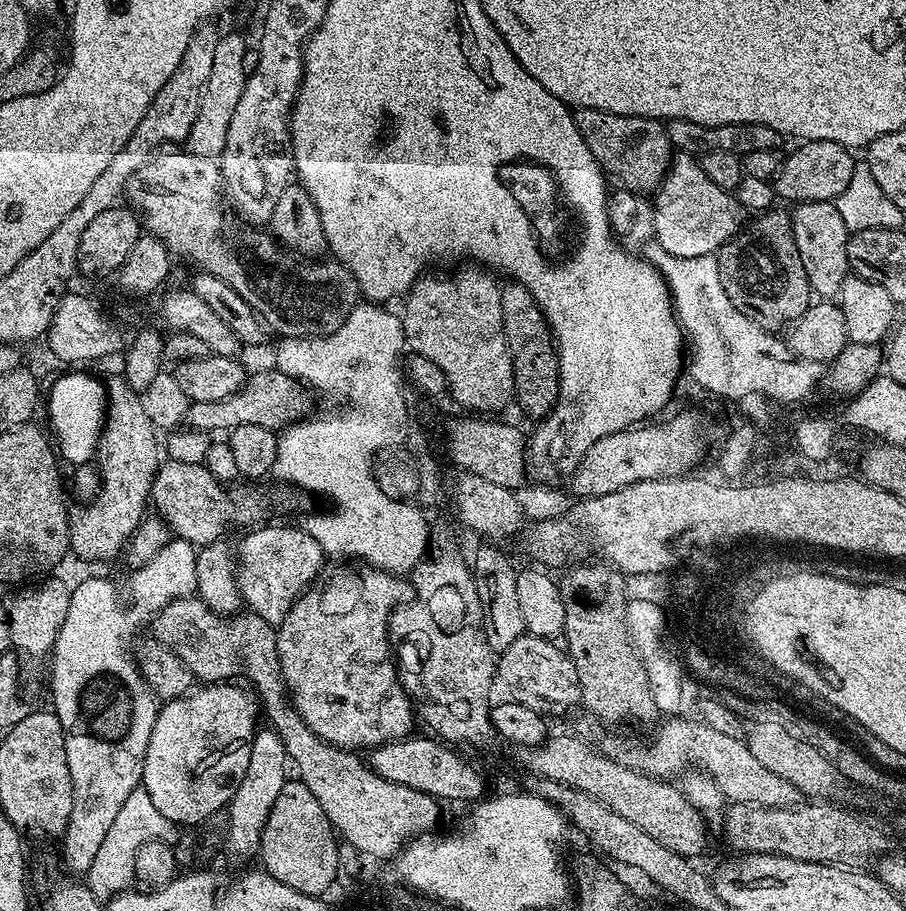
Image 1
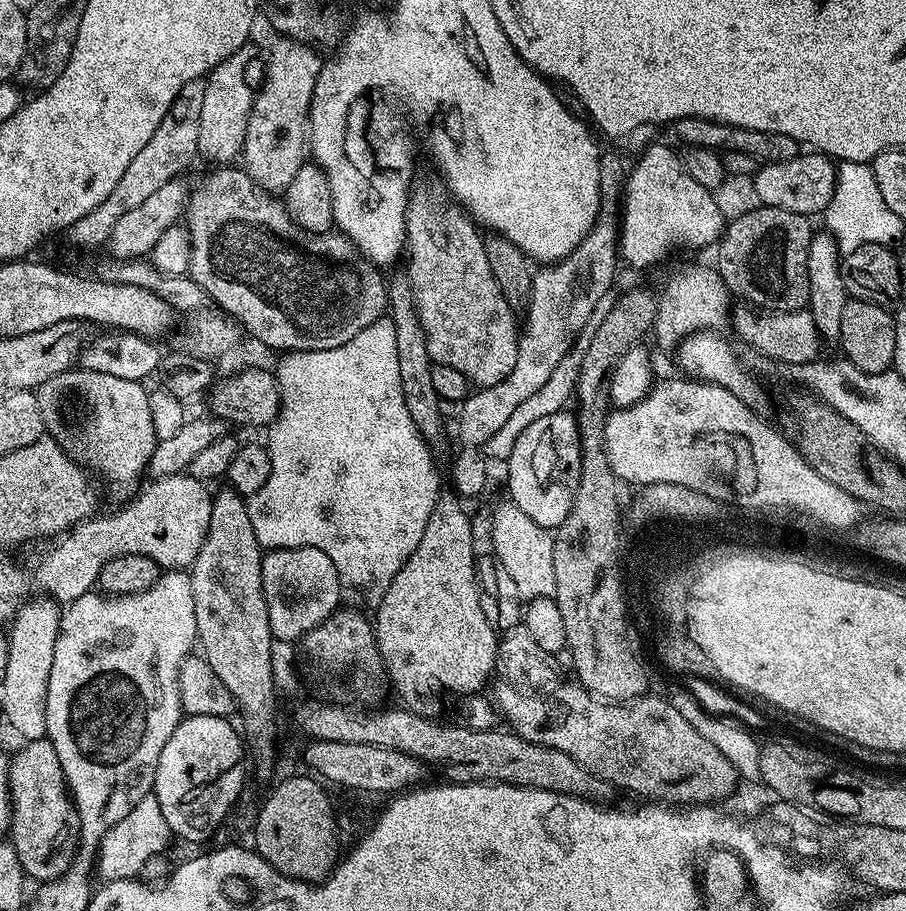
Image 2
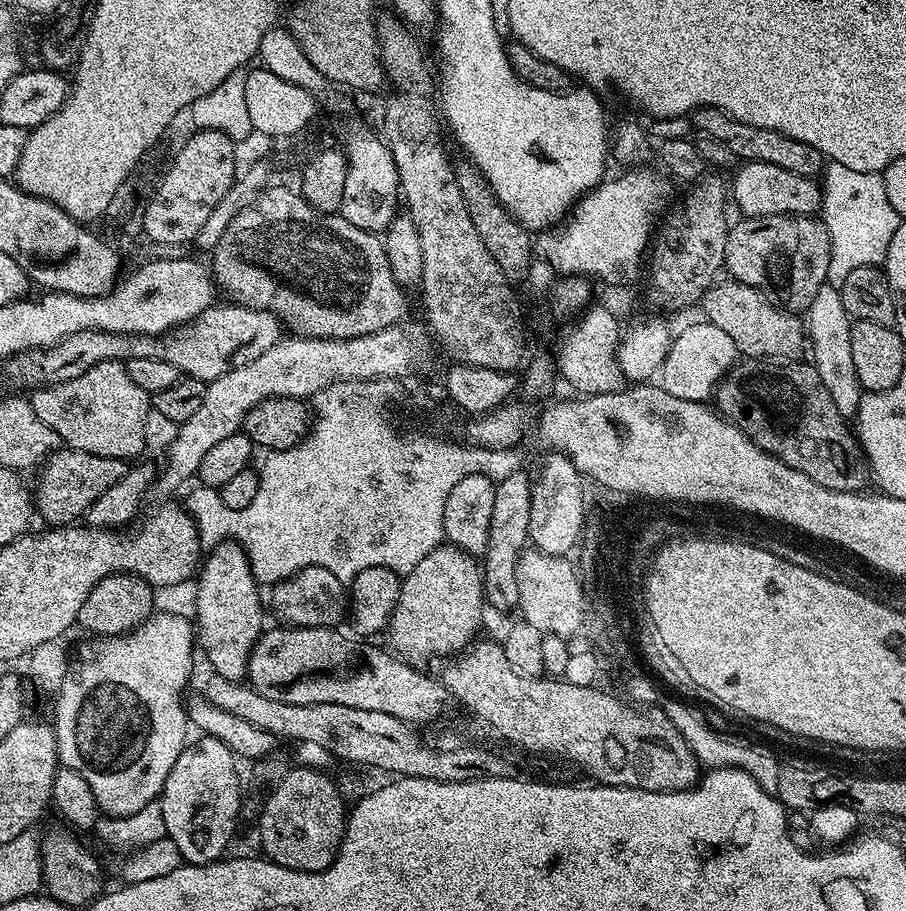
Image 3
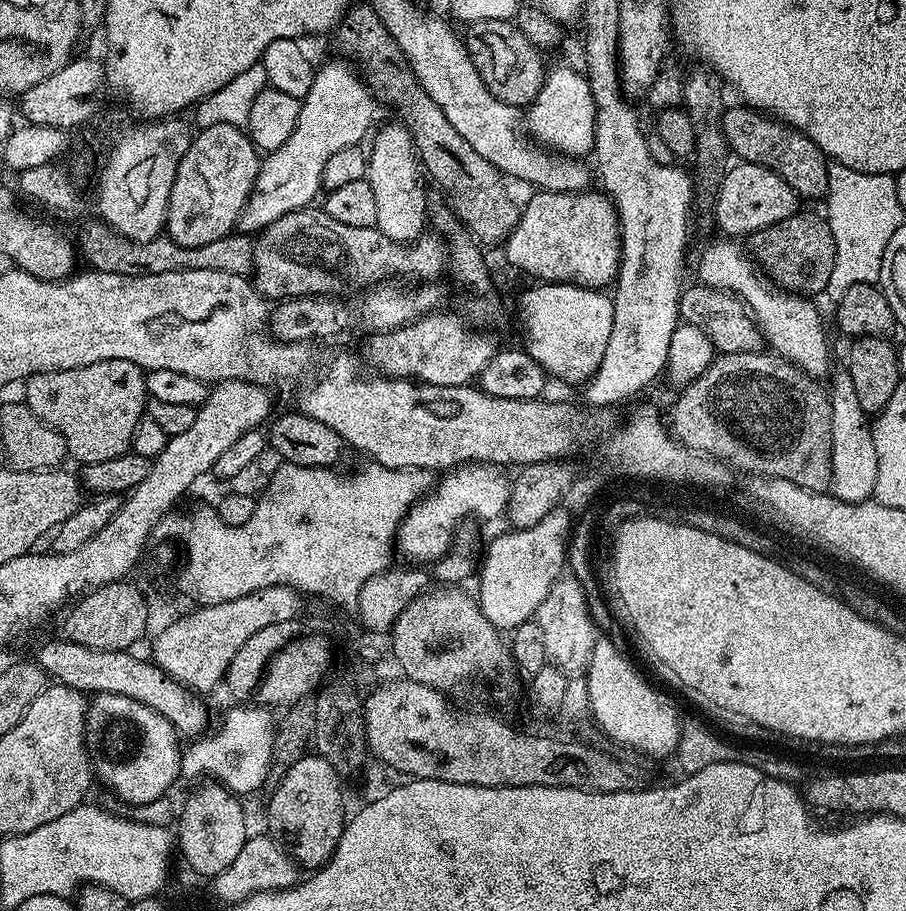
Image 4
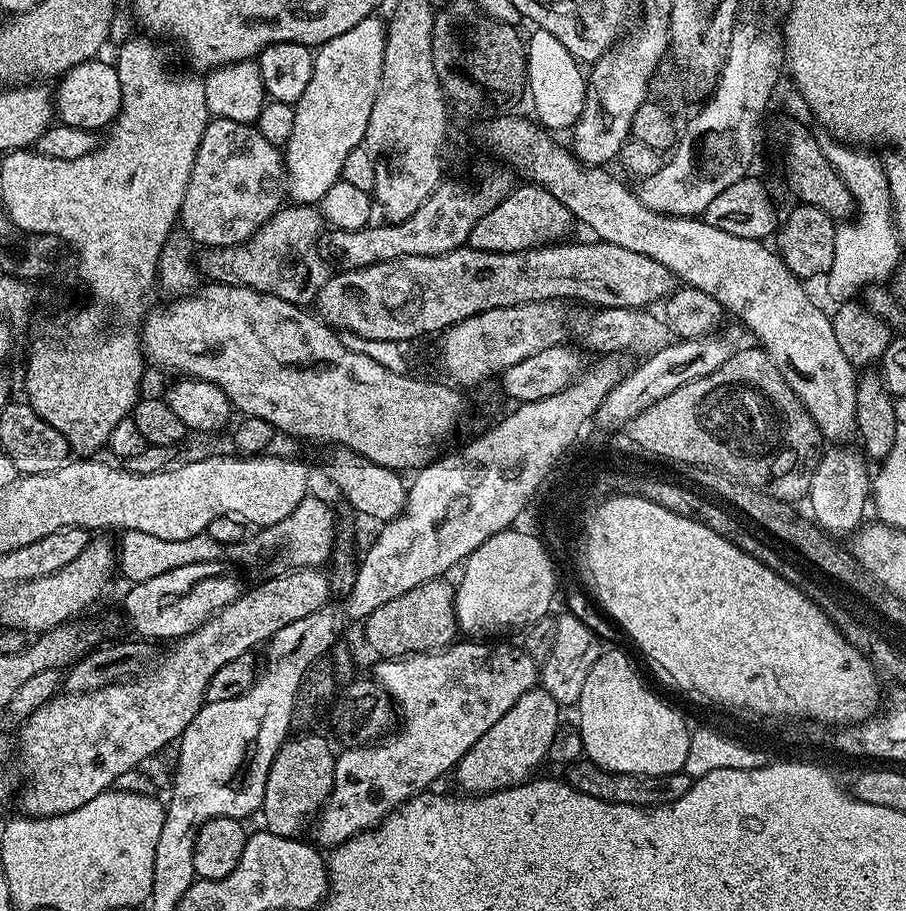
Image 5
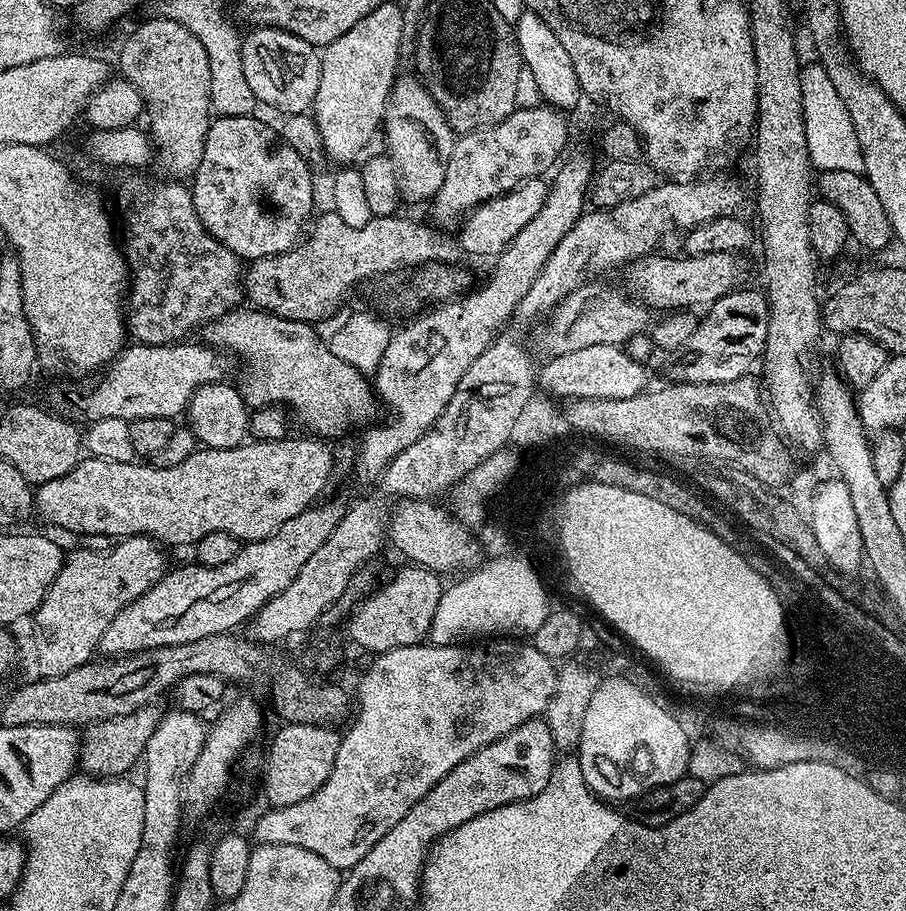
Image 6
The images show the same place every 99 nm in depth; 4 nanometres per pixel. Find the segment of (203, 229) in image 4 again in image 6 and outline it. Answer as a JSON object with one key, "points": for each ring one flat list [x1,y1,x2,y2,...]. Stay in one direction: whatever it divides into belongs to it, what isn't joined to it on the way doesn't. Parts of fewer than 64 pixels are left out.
{"points":[[258,117,213,119,208,125,202,162,190,180,194,210,202,226,244,262,280,256,295,248,314,216,313,169,283,142,275,127,263,124]]}

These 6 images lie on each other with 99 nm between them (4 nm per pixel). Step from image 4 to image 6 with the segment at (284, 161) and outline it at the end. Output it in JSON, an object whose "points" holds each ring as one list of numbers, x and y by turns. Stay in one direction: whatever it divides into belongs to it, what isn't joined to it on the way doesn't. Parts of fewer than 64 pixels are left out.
{"points":[[385,2,378,6,358,26,350,26,342,38,327,45,320,57,320,81,318,82,318,94,314,98,310,109,310,116,316,122,318,134,321,135,325,157,329,161,337,160,337,165,348,166,352,160,372,140,372,135,377,135,384,119,384,111,388,105,388,95,392,92,392,86,398,79,396,67,400,64,400,43,406,38,403,28,403,14,399,3]]}

